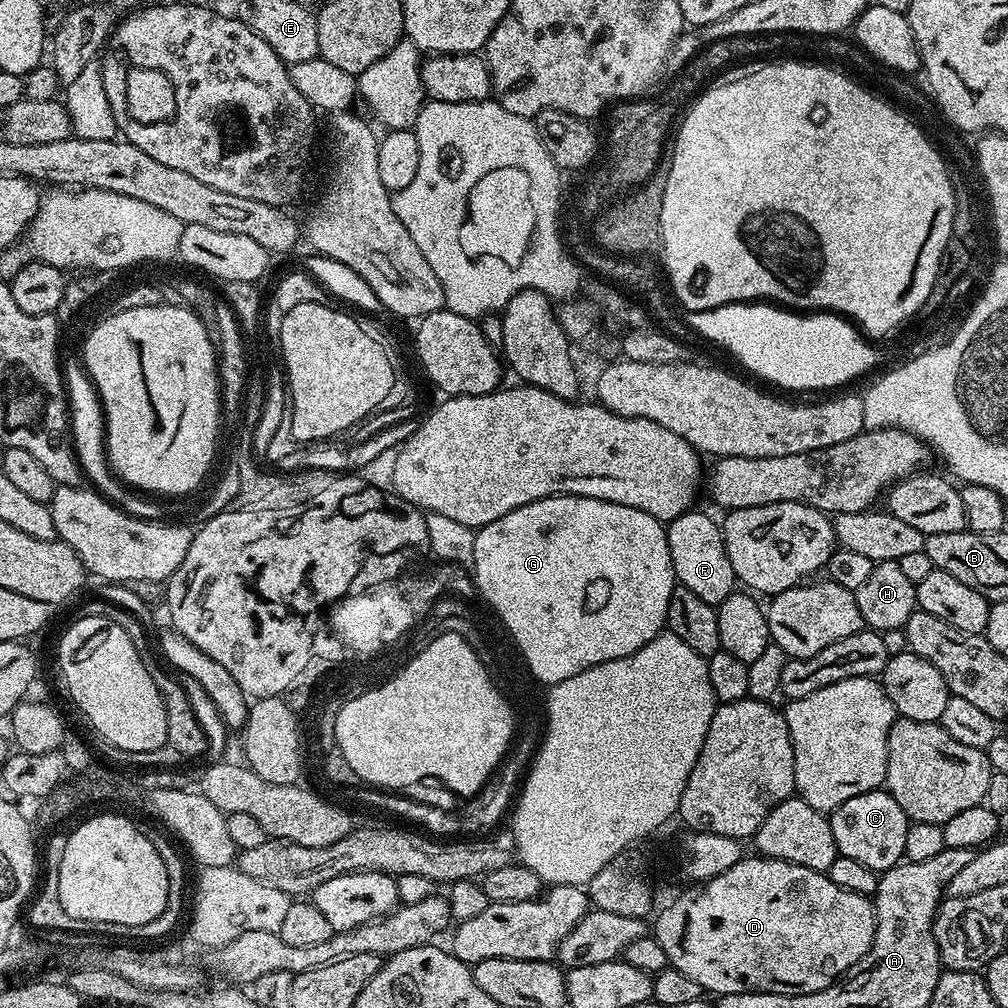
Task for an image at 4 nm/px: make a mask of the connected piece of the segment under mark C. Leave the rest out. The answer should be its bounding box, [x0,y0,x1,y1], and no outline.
[828,790,910,874]

